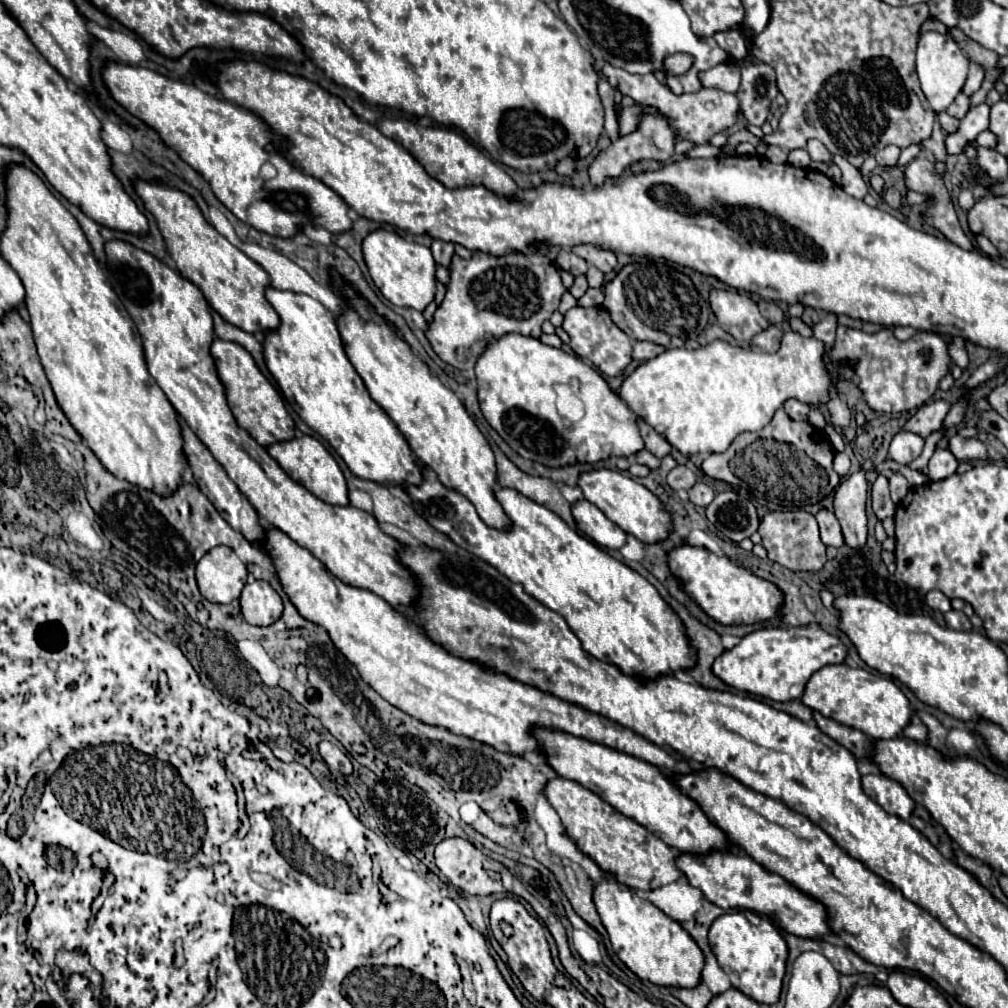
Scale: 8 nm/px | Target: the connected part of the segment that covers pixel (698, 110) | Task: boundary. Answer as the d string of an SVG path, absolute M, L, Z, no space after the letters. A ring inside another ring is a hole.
M610 63L602 65L602 73L606 75L612 89L618 89L622 95L630 95L636 103L658 107L668 117L668 123L676 129L676 135L678 135L680 141L688 139L688 141L694 141L694 143L702 145L712 135L730 129L736 123L738 113L740 113L740 101L734 93L726 93L726 91L720 91L720 89L700 89L698 93L692 93L692 95L686 95L686 93L674 95L670 91L670 87L660 85L652 73L632 75L624 69L612 67Z

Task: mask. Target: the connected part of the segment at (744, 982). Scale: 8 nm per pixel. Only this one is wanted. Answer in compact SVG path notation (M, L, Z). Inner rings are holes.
M734 911L724 913L708 931L710 949L718 959L722 971L730 977L732 987L754 999L756 1003L772 1005L778 1001L782 991L782 979L786 973L788 947L774 923L754 911Z

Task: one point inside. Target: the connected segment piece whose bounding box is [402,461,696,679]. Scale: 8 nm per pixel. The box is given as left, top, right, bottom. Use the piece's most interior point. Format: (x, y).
(619, 617)

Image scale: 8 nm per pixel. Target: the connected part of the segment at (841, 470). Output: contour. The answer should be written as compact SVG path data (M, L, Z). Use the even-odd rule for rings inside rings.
M842 451L842 453L836 453L836 455L834 455L834 471L836 471L840 477L846 477L848 469L850 469L850 459L848 459L848 455L846 455L844 451Z

